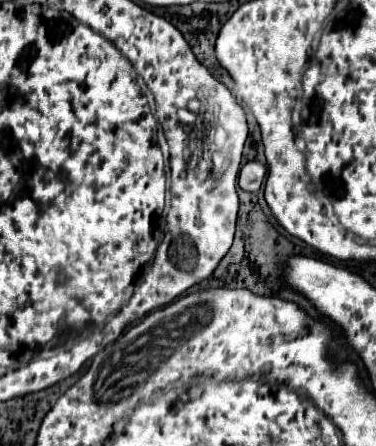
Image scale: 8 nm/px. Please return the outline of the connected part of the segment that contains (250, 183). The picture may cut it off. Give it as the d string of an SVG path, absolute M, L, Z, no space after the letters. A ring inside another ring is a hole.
M249 161L243 165L241 173L239 173L239 187L243 191L249 191L249 193L257 193L263 185L263 179L265 179L265 165L259 163L259 161Z

